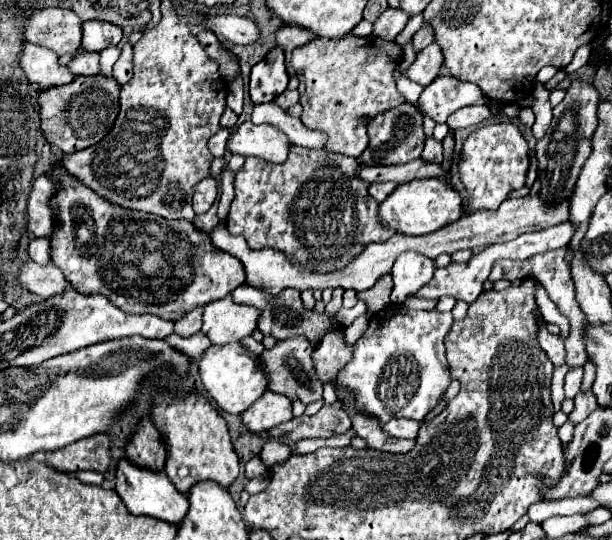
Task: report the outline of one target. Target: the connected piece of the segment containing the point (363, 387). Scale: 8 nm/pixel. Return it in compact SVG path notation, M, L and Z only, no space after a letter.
M388 305L378 311L364 335L356 341L352 361L340 371L340 385L356 393L356 403L368 415L386 423L394 417L424 421L446 393L452 377L444 355L444 337L452 329L452 313L408 311L404 305Z

